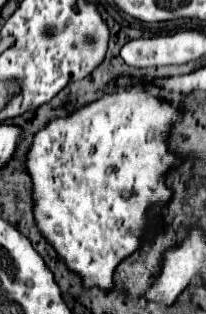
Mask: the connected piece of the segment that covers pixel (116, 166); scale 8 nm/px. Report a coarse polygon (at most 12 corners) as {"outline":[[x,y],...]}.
{"outline":[[104,94],[34,136],[36,224],[112,288],[170,200],[174,104]]}

